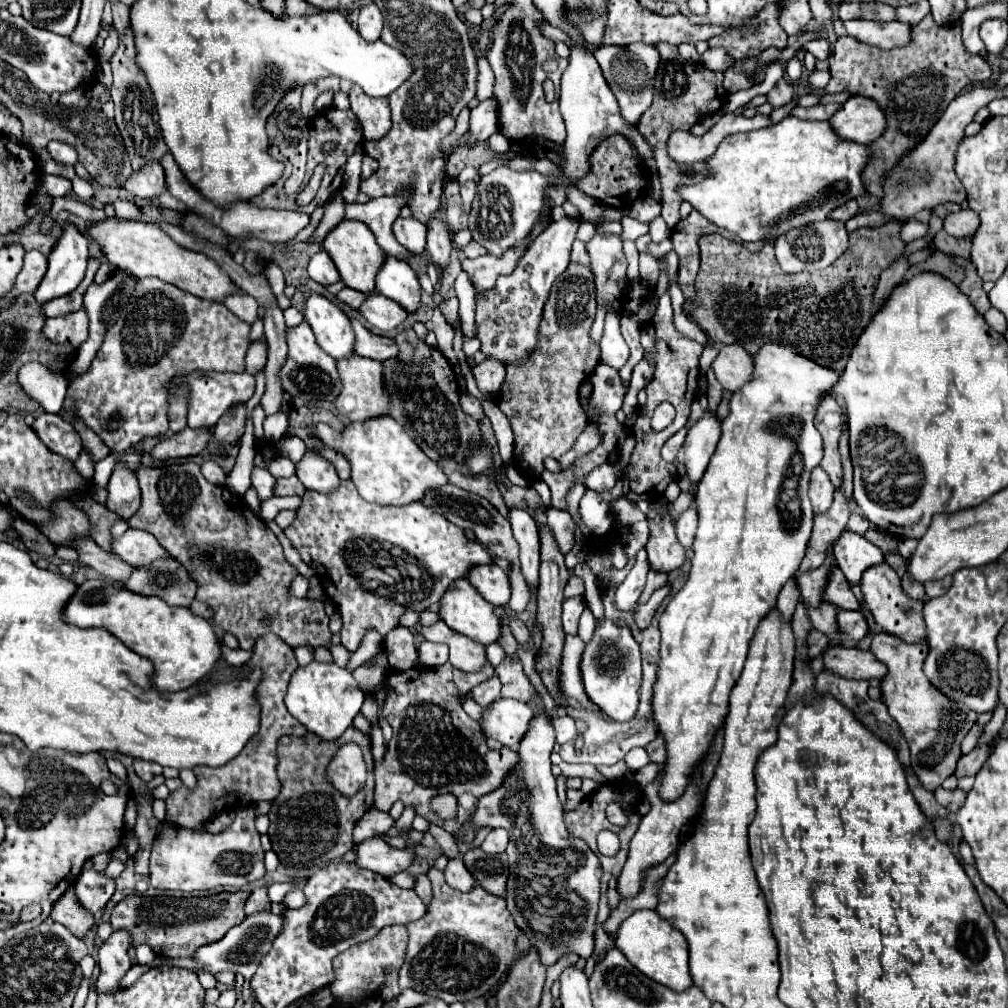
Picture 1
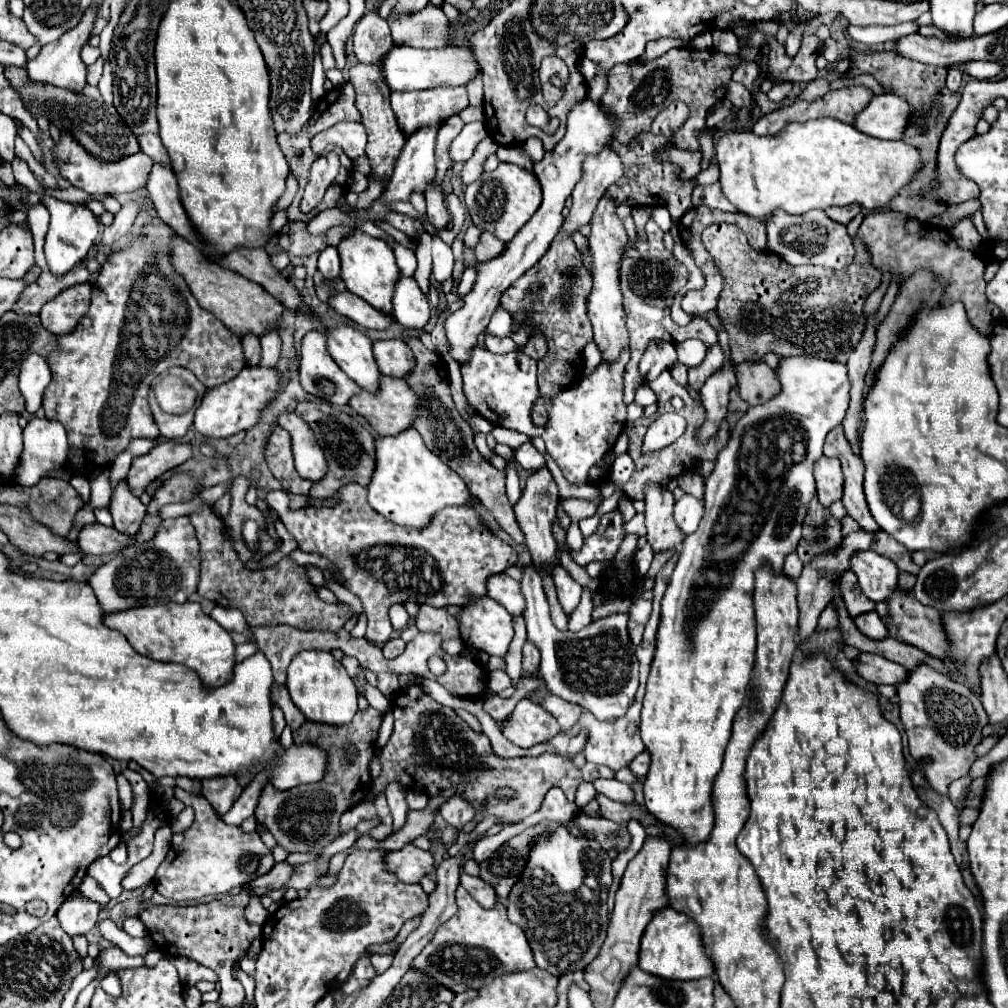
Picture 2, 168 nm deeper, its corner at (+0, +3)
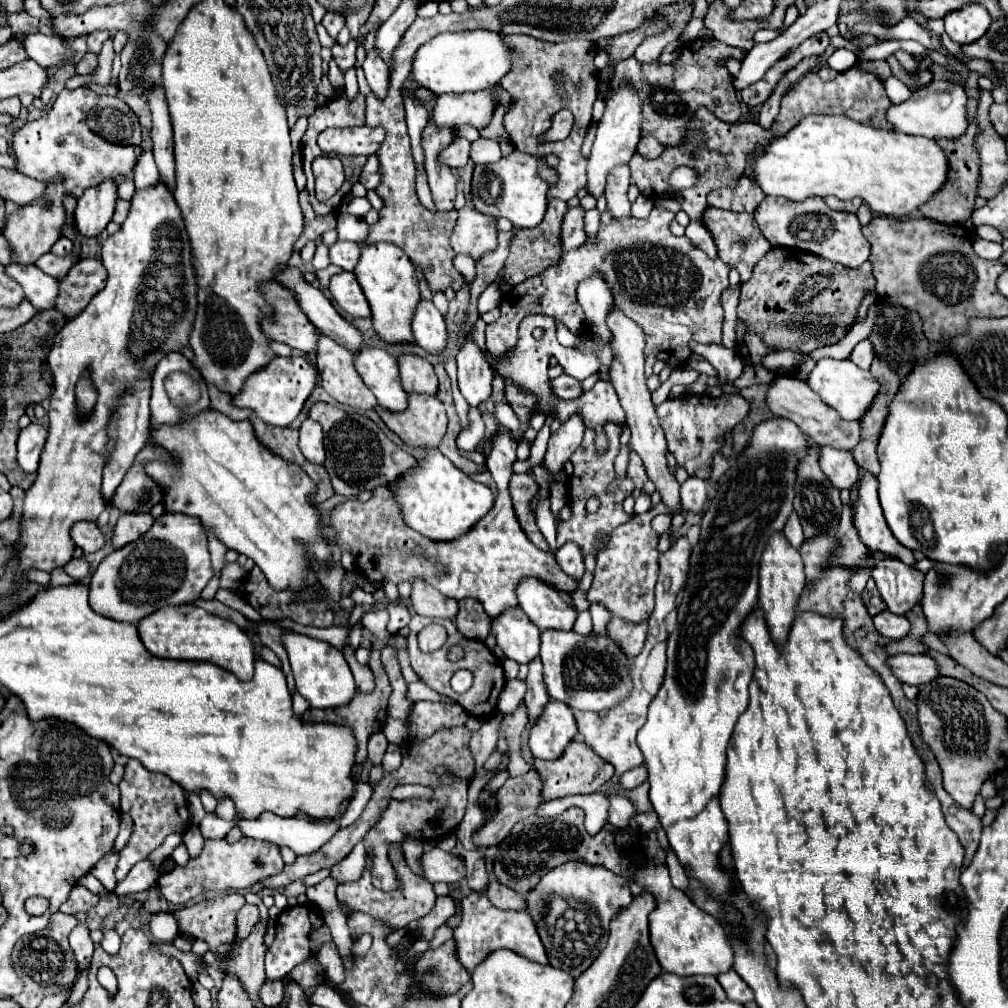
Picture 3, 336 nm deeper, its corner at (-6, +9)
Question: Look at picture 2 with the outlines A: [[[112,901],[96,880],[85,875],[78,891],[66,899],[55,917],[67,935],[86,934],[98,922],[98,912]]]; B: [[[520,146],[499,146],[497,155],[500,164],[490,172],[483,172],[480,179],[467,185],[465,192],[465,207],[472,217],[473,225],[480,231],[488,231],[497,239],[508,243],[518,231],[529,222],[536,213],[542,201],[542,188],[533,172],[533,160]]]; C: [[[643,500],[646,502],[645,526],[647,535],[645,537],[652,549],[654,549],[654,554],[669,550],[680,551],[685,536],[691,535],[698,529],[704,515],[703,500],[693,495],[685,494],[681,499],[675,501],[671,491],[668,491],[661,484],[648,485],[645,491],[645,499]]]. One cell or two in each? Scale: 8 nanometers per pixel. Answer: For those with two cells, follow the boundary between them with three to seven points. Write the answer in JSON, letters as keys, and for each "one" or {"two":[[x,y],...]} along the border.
{"A":{"two":[[78,891],[90,898],[102,906]]},"B":{"two":[[501,162],[507,161],[532,172]]},"C":{"two":[[675,501],[672,509],[673,518],[678,528],[685,535]]}}

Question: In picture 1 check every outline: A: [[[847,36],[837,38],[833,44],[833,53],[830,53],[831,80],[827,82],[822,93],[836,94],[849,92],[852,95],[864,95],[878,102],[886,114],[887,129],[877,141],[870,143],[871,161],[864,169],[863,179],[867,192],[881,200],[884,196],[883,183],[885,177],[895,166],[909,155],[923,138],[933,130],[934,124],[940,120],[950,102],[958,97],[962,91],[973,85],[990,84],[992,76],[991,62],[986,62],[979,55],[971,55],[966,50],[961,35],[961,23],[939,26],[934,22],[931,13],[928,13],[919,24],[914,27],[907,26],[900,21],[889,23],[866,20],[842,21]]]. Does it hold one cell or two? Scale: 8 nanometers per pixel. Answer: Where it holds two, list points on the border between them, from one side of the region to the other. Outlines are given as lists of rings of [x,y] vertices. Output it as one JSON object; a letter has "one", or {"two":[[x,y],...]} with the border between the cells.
{"A":{"two":[[911,27],[912,40],[909,44],[891,49],[882,49],[848,35]]}}

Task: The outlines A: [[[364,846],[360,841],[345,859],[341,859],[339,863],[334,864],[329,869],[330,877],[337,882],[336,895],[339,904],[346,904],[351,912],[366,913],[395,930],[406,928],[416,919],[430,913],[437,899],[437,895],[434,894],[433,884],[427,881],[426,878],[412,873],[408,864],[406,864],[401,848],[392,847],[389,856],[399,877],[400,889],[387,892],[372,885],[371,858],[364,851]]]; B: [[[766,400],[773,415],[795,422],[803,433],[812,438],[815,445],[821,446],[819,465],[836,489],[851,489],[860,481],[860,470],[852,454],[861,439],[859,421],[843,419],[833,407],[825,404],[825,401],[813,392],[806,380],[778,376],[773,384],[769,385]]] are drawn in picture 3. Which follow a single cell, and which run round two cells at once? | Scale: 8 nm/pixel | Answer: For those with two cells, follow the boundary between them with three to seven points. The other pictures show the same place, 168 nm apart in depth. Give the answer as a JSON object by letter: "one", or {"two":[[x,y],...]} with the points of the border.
{"A":{"two":[[367,856],[364,870],[359,878],[337,886]]},"B":{"two":[[821,446],[829,445],[838,449],[851,450]]}}

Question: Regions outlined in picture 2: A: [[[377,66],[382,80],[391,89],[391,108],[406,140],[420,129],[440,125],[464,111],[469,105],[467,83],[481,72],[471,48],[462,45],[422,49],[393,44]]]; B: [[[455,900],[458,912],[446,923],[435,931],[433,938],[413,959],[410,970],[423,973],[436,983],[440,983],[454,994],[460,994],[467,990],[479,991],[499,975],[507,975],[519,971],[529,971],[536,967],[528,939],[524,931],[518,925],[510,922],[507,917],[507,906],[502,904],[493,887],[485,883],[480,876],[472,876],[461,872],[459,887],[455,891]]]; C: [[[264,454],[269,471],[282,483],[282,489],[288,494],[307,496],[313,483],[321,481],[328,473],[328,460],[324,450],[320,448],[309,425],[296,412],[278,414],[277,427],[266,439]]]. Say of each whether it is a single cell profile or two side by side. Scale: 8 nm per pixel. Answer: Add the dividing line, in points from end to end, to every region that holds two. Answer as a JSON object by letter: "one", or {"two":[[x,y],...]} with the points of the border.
{"A":{"two":[[466,86],[439,85],[431,88],[393,90],[391,92]]},"B":{"two":[[459,885],[481,906],[493,907],[497,899]]},"C":{"two":[[277,426],[281,426],[290,436],[290,449],[293,467],[296,472],[312,483]]}}

